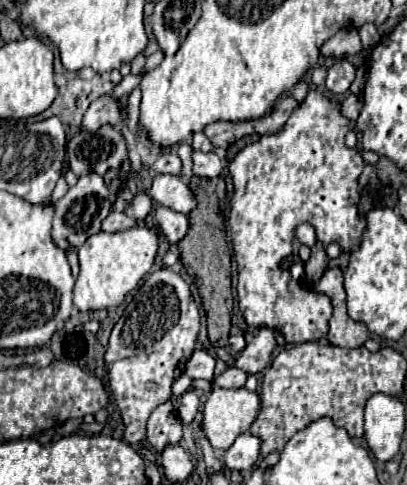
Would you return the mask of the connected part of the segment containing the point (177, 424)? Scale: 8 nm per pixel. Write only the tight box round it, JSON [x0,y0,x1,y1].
[147,402,183,454]

